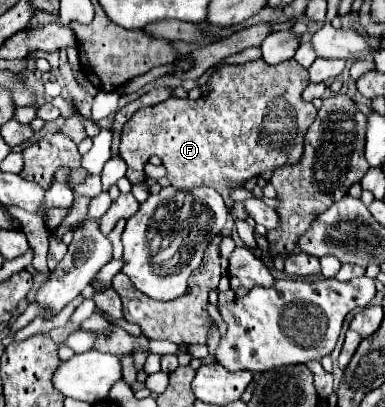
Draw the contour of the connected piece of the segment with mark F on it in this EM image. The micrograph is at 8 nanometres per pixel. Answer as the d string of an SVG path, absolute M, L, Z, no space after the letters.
M256 59L244 65L224 65L218 69L208 85L210 95L206 99L166 99L154 107L142 107L132 115L132 119L122 127L120 137L120 157L126 161L128 171L126 177L132 183L145 180L144 163L152 155L158 155L168 171L168 179L176 189L192 189L198 185L214 187L226 199L228 209L235 206L230 201L228 191L230 185L242 183L272 173L284 165L298 163L304 153L304 135L308 127L314 123L318 109L312 103L302 101L302 91L310 83L308 71L298 65L294 59L284 61L280 65L268 65L264 59Z

